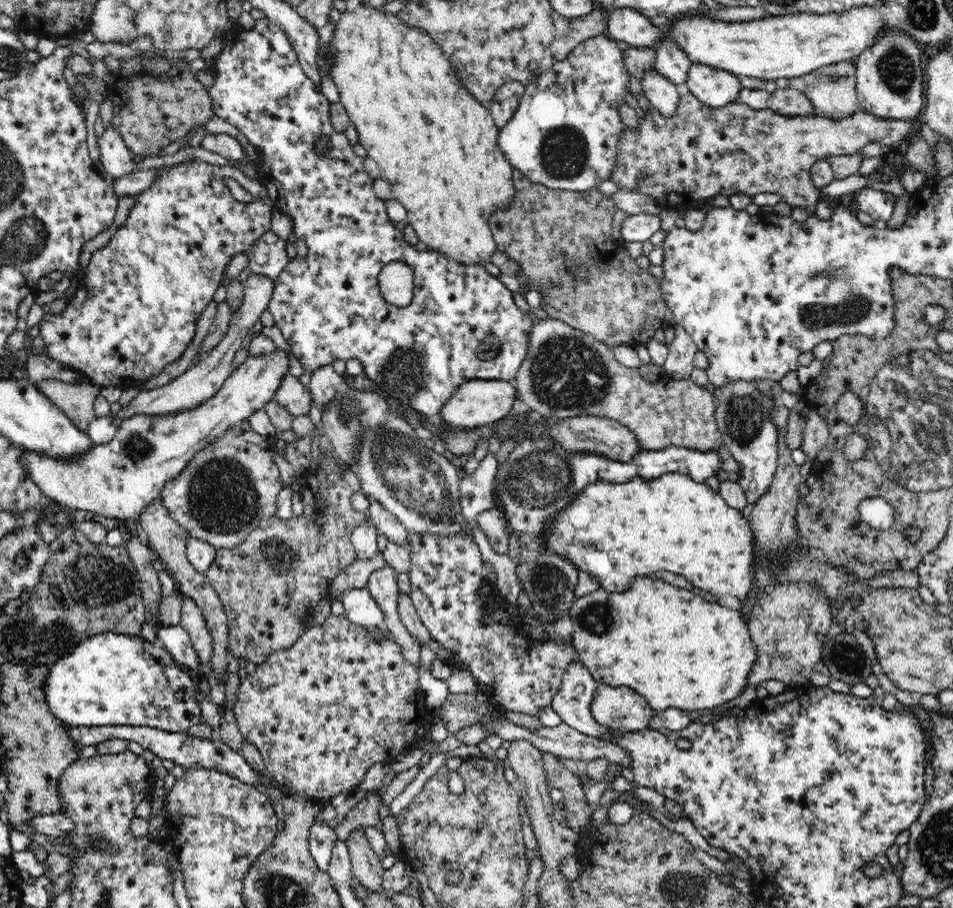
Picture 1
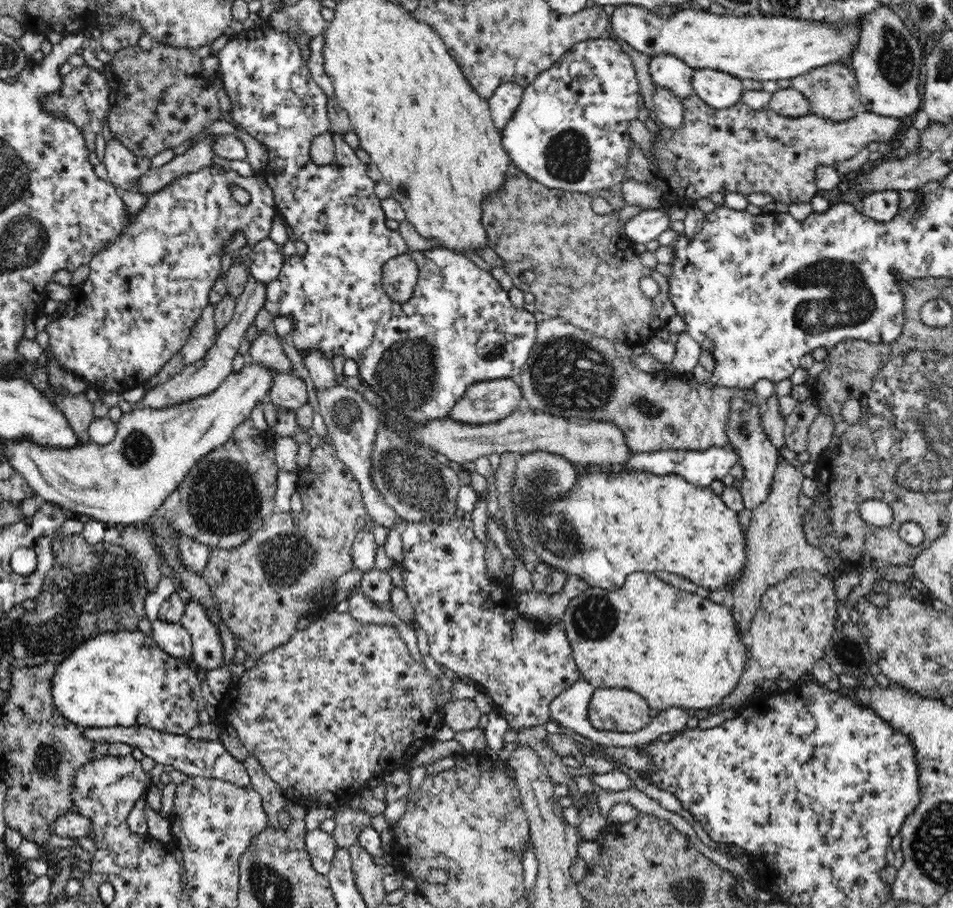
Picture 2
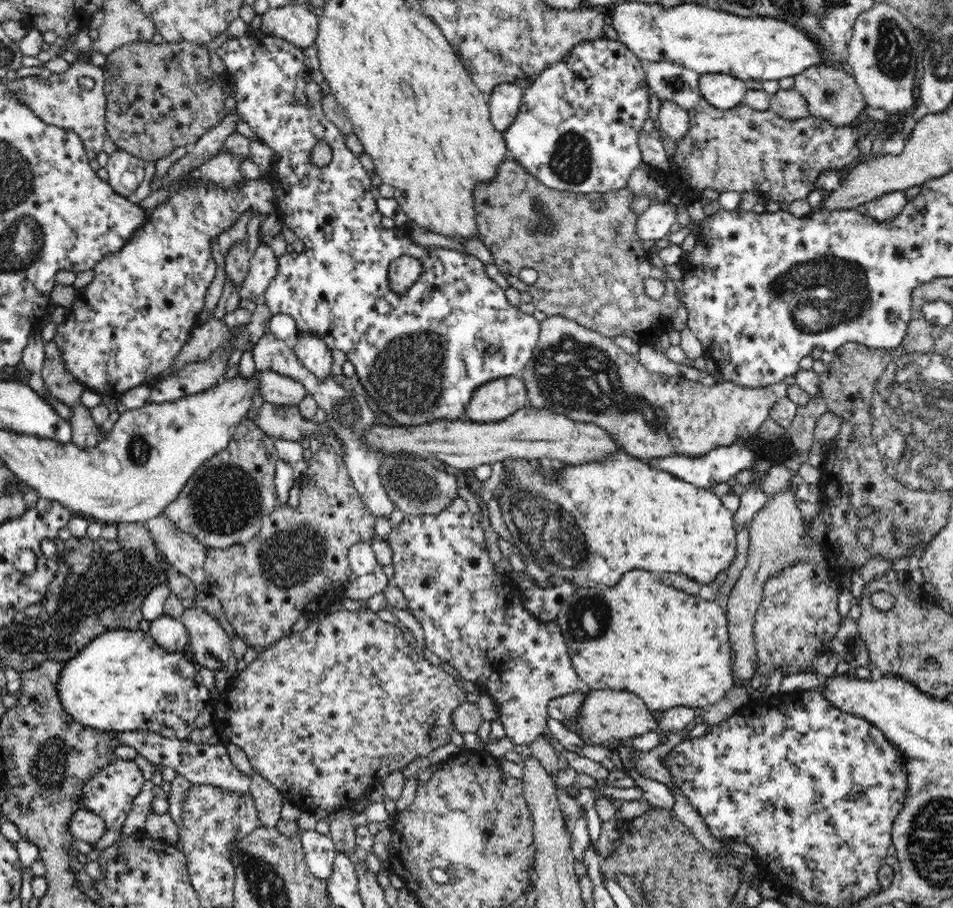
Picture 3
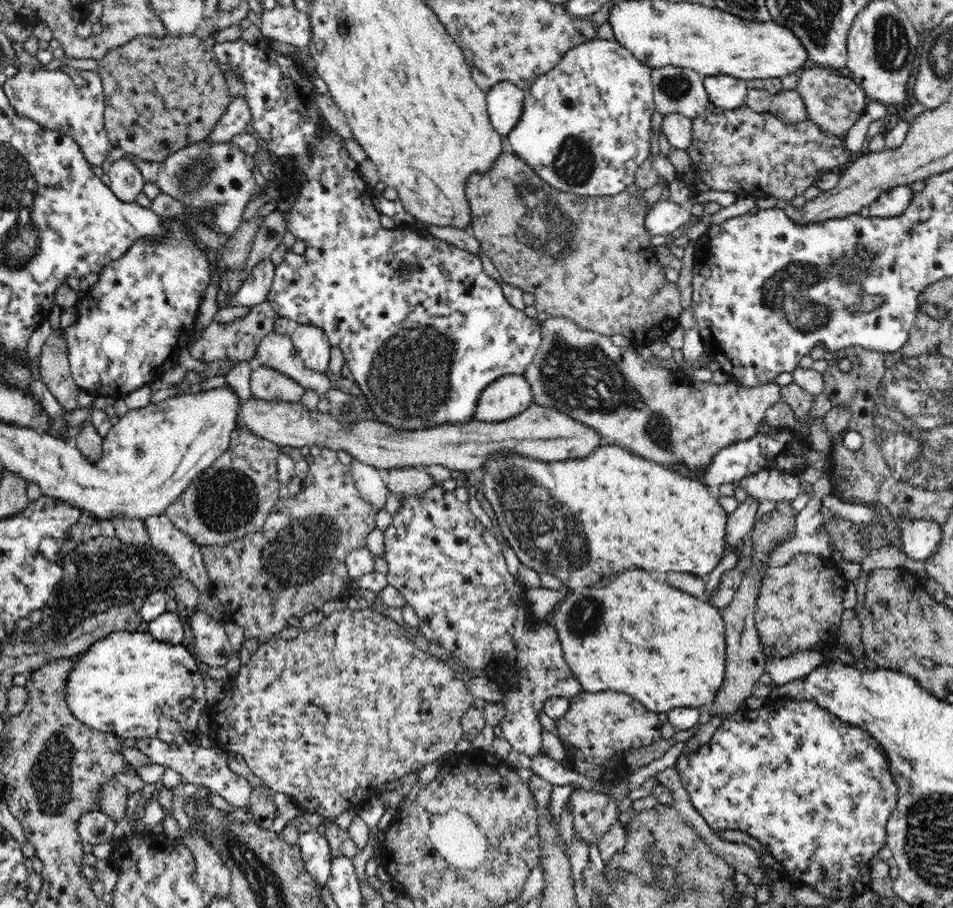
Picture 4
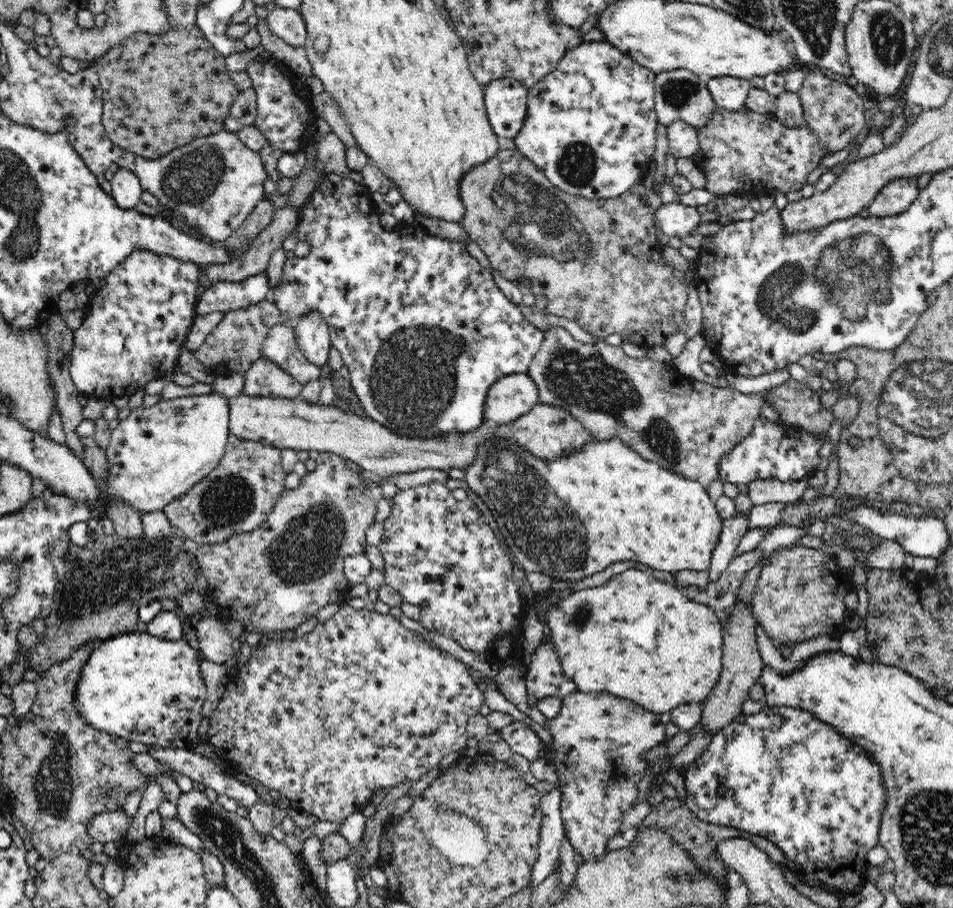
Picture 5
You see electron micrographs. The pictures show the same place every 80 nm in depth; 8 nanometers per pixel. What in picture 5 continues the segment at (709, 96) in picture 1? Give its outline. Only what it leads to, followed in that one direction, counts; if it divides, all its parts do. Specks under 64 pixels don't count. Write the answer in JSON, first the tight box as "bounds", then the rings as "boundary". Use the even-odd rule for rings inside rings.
{"bounds":[705,76,751,111],"boundary":[[[724,76],[707,78],[705,81],[717,107],[736,111],[745,106],[748,92],[751,89],[748,79]]]}

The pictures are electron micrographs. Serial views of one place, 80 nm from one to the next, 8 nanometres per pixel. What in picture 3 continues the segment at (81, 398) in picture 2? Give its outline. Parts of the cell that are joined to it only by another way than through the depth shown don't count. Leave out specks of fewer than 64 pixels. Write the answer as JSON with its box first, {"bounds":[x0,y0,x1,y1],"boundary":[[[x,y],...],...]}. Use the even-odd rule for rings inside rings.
{"bounds":[68,401,100,450],"boundary":[[[80,401],[68,406],[71,410],[71,420],[69,421],[73,430],[72,443],[82,450],[92,450],[100,441],[97,424],[92,418],[91,409],[83,405]]]}

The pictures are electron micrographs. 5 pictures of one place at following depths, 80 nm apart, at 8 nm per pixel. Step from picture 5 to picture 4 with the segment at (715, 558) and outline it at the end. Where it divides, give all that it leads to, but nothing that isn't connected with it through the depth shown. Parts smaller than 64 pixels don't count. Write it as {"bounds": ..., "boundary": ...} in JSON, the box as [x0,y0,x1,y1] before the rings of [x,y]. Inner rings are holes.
{"bounds":[726,497,760,554],"boundary":[[[748,497],[747,500],[738,505],[738,509],[728,515],[728,524],[726,524],[726,554],[734,551],[741,540],[746,538],[754,527],[757,520],[757,510],[760,501]]]}

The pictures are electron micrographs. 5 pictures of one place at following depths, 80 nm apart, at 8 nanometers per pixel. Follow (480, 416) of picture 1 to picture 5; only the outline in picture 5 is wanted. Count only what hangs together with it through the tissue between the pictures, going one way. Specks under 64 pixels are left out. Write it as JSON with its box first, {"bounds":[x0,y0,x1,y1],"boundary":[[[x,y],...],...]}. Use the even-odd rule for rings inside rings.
{"bounds":[484,373,538,424],"boundary":[[[514,373],[499,378],[488,390],[484,404],[484,418],[496,424],[508,424],[524,416],[538,404],[538,387],[524,373]]]}

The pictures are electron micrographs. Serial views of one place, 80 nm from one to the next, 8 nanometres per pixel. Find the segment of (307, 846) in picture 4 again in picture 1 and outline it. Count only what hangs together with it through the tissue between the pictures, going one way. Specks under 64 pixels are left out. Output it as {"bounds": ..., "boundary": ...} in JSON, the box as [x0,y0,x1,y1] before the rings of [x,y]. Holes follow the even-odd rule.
{"bounds":[309,820,337,870],"boundary":[[[325,820],[314,822],[310,827],[309,851],[320,870],[328,870],[332,848],[334,848],[336,841],[337,834],[335,833],[335,829],[332,829]]]}

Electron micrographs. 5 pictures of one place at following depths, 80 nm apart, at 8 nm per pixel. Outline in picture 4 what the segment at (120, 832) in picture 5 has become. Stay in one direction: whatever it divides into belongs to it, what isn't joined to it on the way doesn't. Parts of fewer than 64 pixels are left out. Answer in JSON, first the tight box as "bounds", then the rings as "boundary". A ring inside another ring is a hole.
{"bounds":[78,811,116,845],"boundary":[[[102,811],[87,812],[80,816],[78,822],[78,835],[84,842],[92,845],[111,841],[116,828],[116,820],[104,815]]]}

